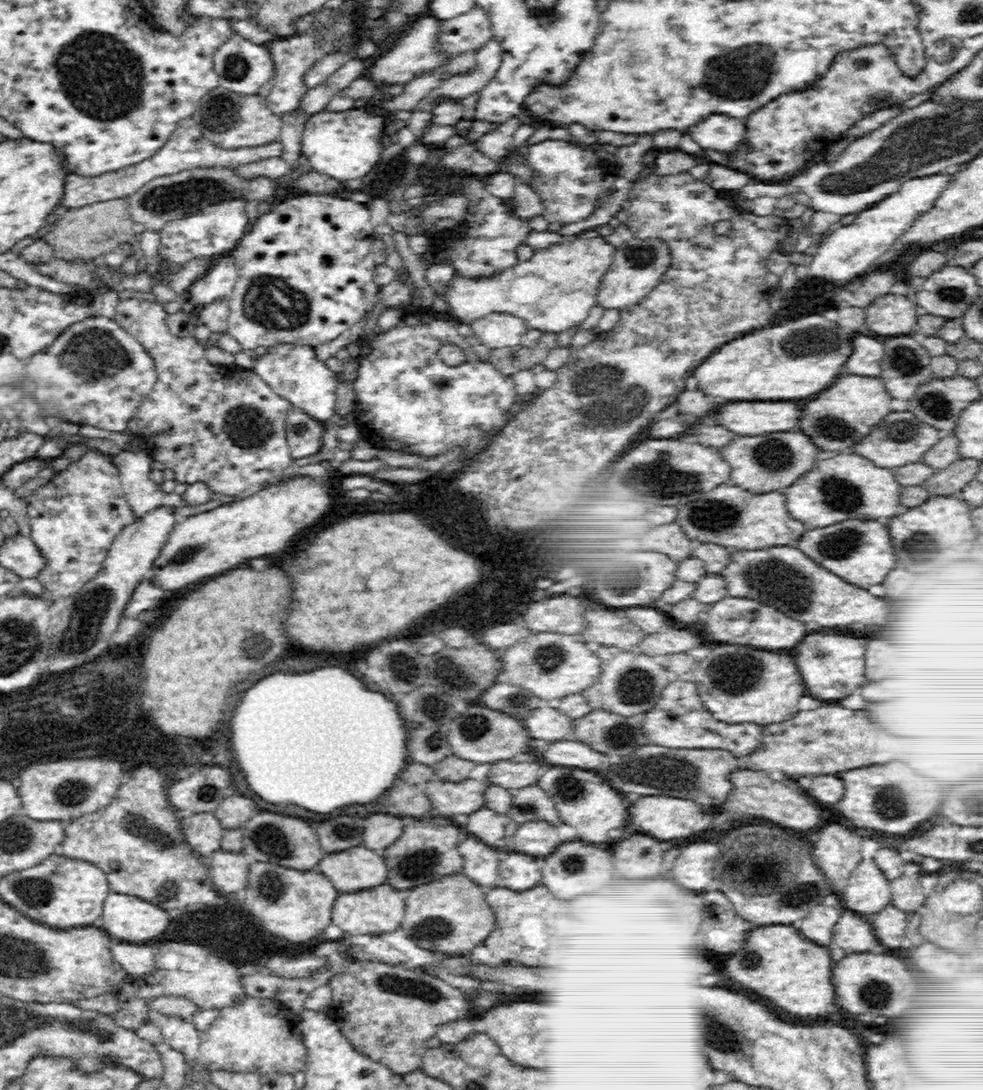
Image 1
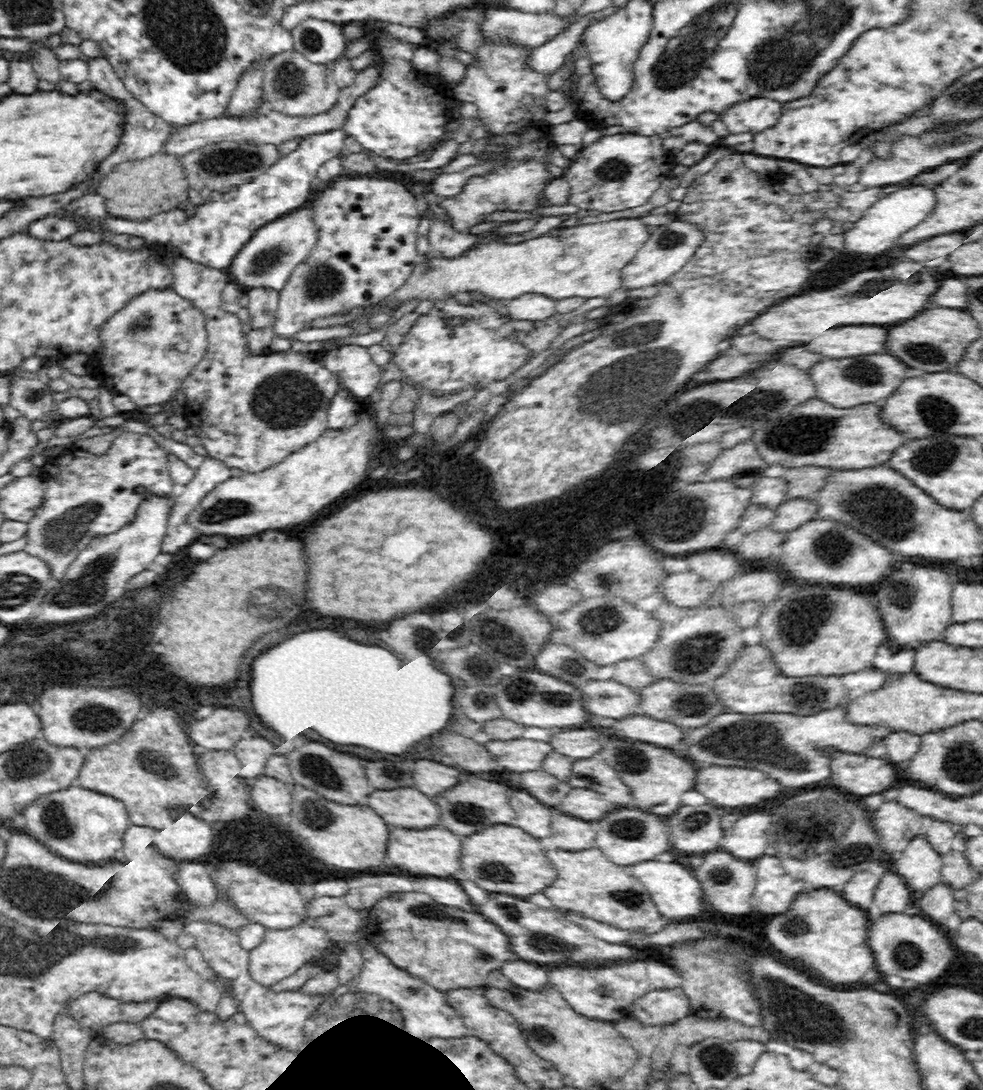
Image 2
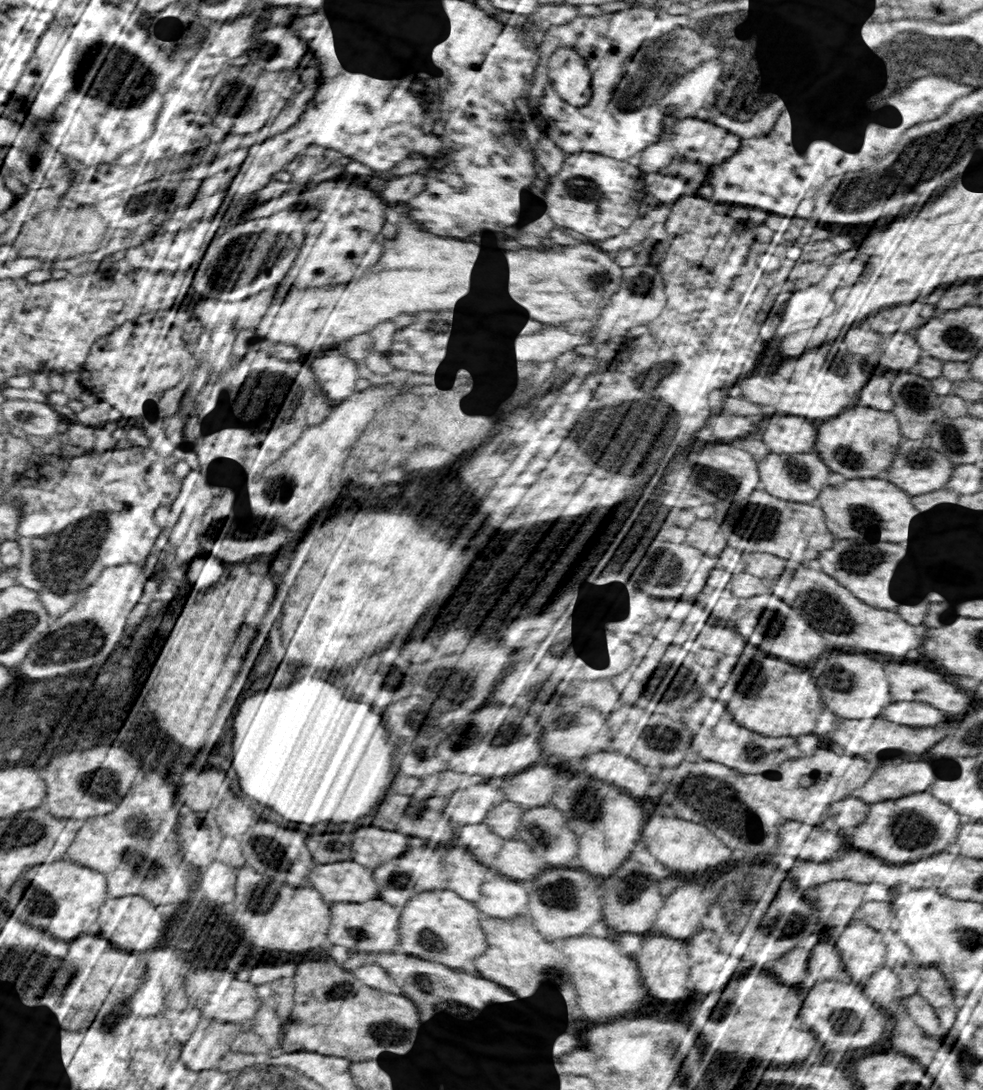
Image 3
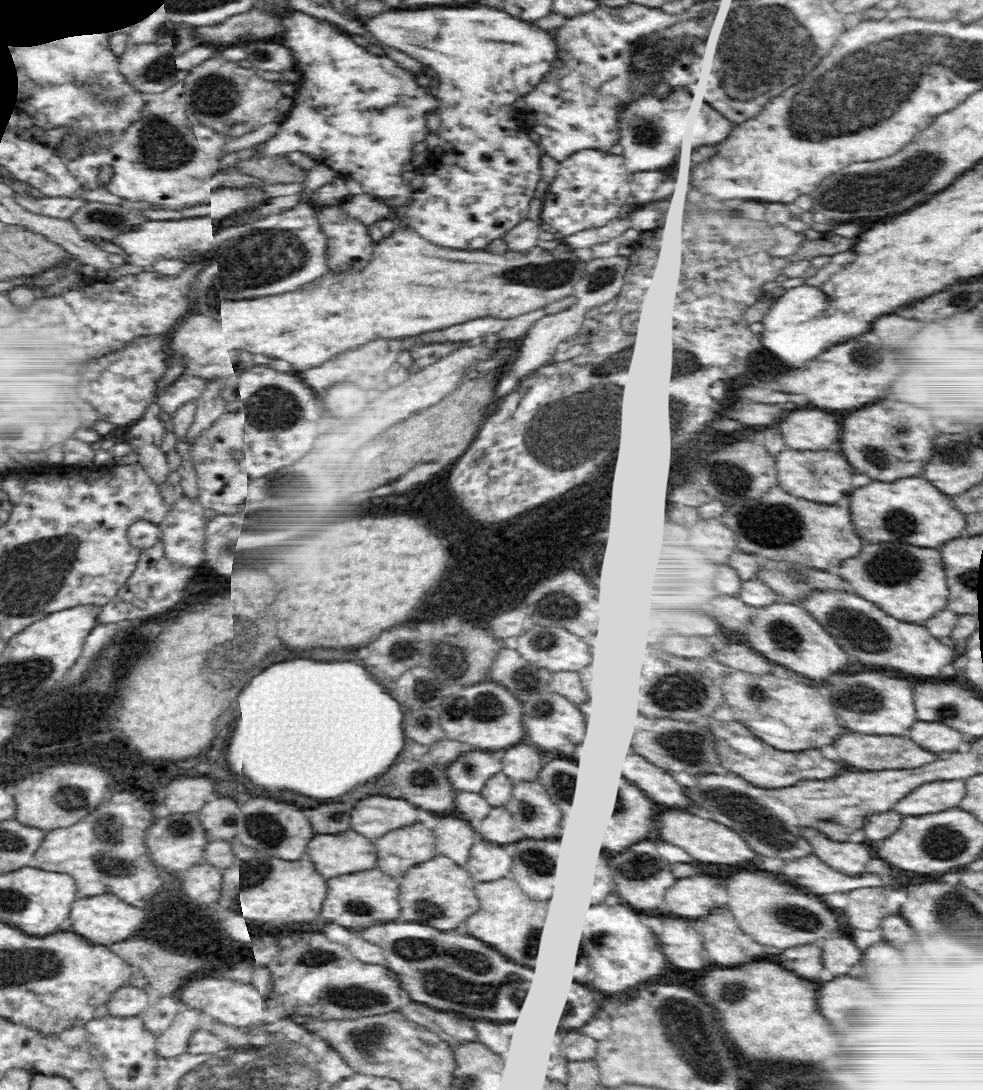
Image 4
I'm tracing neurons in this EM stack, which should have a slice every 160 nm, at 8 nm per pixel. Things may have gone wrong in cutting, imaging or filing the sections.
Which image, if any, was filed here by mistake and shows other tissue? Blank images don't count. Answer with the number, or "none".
none

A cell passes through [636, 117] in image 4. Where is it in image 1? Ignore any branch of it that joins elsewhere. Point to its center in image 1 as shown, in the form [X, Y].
[726, 134]

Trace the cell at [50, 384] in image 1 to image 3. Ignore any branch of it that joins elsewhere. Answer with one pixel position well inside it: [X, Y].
[131, 370]

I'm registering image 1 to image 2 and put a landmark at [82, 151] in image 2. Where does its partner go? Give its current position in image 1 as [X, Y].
[9, 209]

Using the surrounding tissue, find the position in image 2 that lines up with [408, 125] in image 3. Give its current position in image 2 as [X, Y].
[442, 132]

